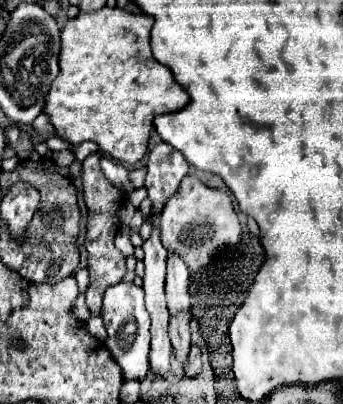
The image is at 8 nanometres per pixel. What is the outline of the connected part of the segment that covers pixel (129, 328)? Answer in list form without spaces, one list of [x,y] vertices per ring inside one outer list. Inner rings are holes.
[[[119,282],[109,286],[103,296],[101,318],[107,328],[105,348],[109,348],[113,360],[117,360],[125,380],[141,380],[149,370],[149,314],[143,302],[143,288],[131,282]]]

